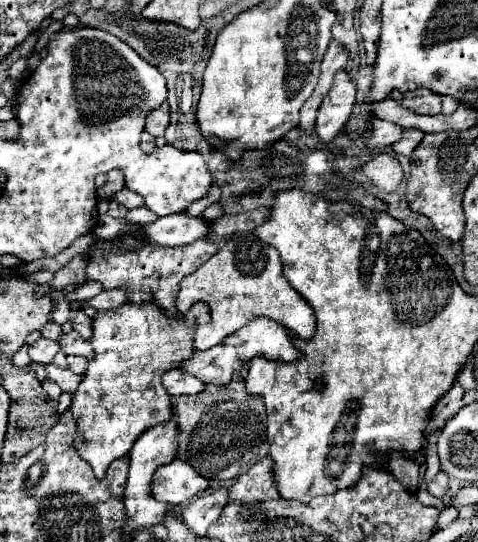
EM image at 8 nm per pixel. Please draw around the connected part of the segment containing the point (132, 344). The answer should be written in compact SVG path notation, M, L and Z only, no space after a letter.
M125 303L119 309L97 313L91 337L97 355L89 361L87 375L79 383L71 403L79 429L75 435L75 449L91 463L97 479L105 477L107 467L115 459L129 455L143 431L173 419L173 397L163 387L161 375L177 369L185 359L191 359L195 351L195 327L201 323L209 323L205 303L195 303L187 315L177 319L163 315L163 311L151 303Z

